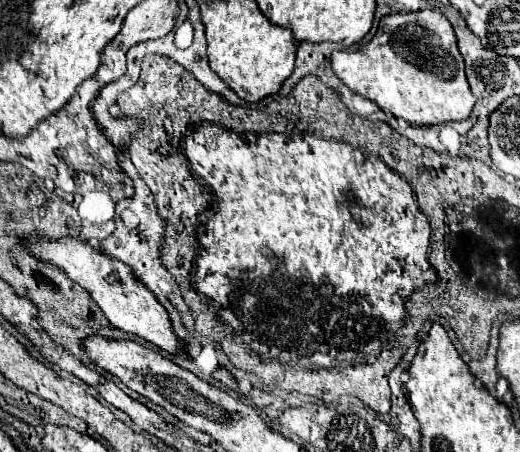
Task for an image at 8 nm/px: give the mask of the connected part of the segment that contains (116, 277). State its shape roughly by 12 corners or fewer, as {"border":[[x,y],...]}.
{"border":[[72,237],[26,245],[108,321],[186,355],[168,311],[122,261]]}

